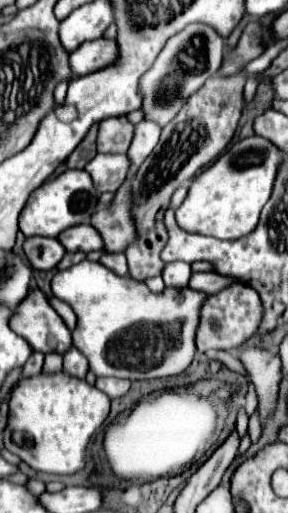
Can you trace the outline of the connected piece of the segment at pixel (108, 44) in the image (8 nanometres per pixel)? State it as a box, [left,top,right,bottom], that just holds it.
[69,38,119,76]

